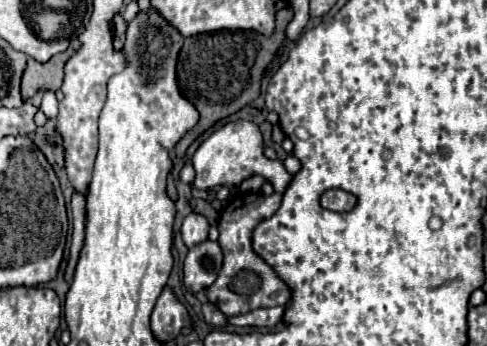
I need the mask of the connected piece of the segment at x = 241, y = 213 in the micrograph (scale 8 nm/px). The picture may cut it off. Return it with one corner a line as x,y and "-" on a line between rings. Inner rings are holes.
251,192
251,194
237,196
235,200
229,200
227,208
221,212
221,218
219,218
219,244
223,248
225,262
223,262
223,268
221,268
221,276
207,288
207,298
225,316
247,314
255,308
285,306
291,300
291,288
251,248
253,228
263,218
269,218
279,208
279,204
281,204
281,194
277,194
277,192
273,192
271,196

